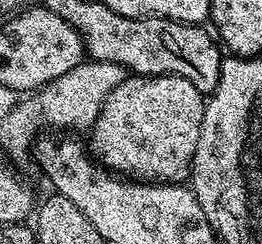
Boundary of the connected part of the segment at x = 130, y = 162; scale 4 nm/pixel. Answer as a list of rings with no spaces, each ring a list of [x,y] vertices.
[[[127,75],[126,80],[120,86],[116,86],[116,90],[112,90],[112,94],[108,94],[108,98],[103,102],[98,117],[95,118],[92,127],[89,129],[89,151],[92,153],[93,159],[97,160],[101,167],[131,180],[153,182],[155,184],[182,184],[189,177],[190,163],[196,154],[196,142],[200,142],[200,126],[204,122],[205,109],[206,100],[204,99],[204,94],[200,90],[196,90],[196,86],[192,86],[192,82],[188,82],[188,78],[180,78],[179,76]]]

